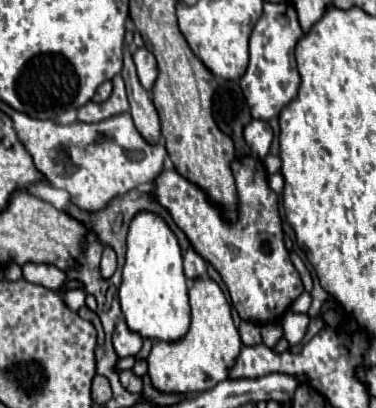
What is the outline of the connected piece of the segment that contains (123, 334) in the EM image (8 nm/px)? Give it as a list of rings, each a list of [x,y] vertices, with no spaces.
[[[121,318],[117,322],[115,334],[113,334],[113,346],[115,346],[115,352],[119,354],[119,358],[135,356],[141,350],[141,344],[143,344],[143,338],[137,336],[137,332],[129,332],[129,326]]]

